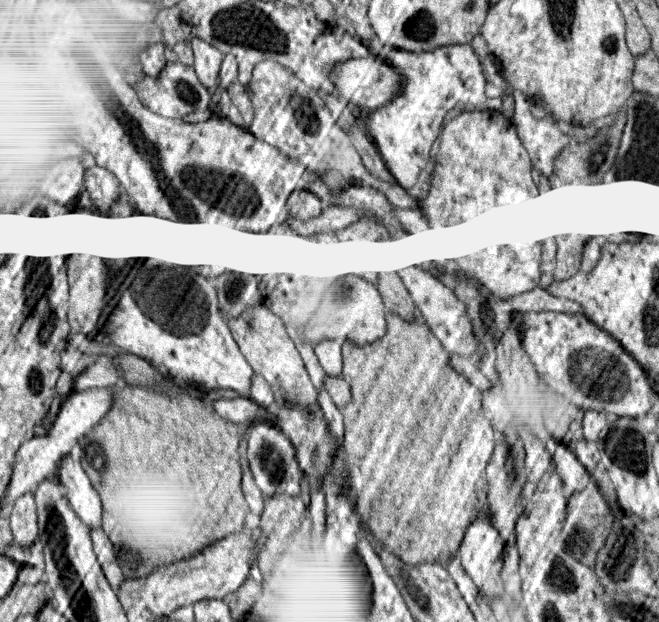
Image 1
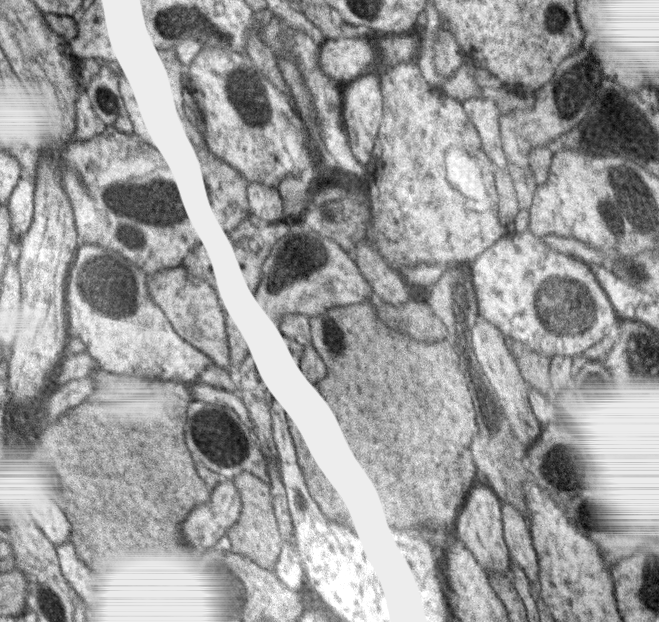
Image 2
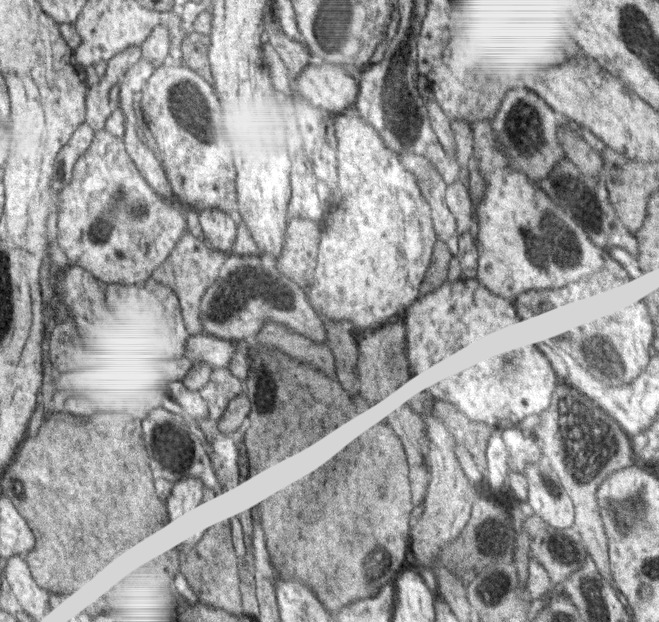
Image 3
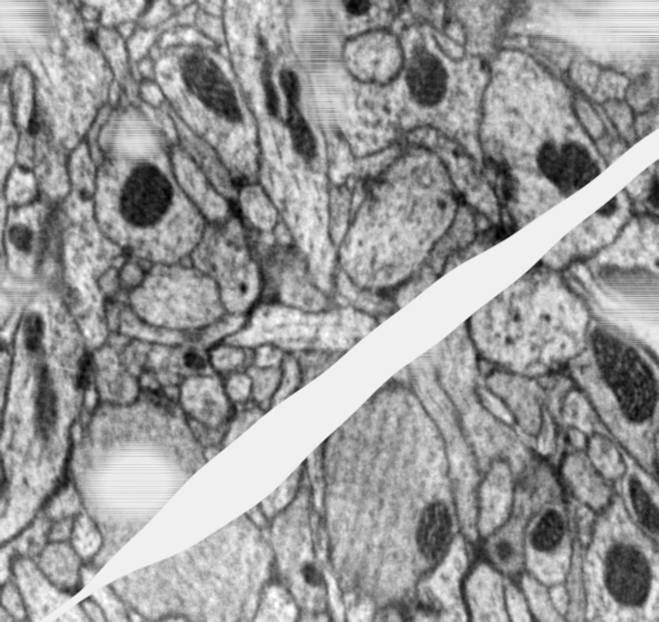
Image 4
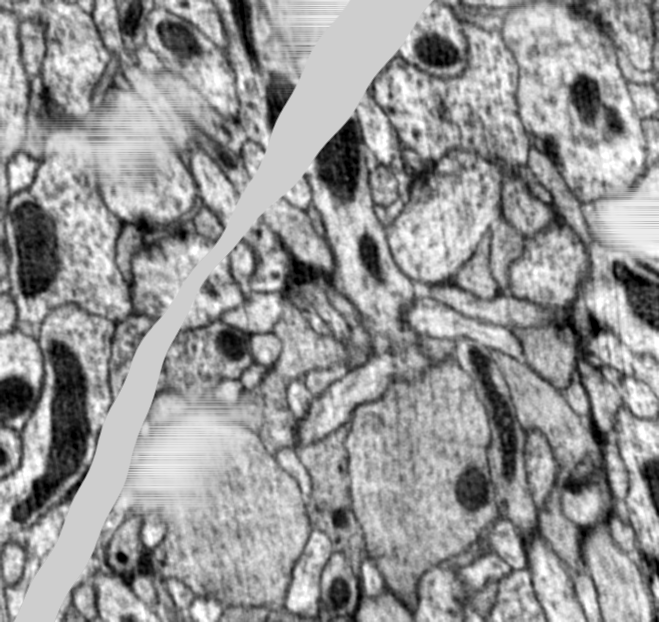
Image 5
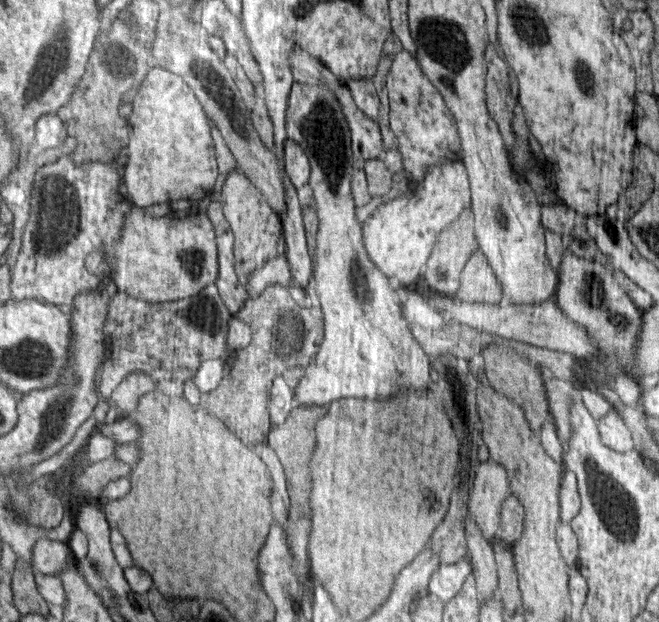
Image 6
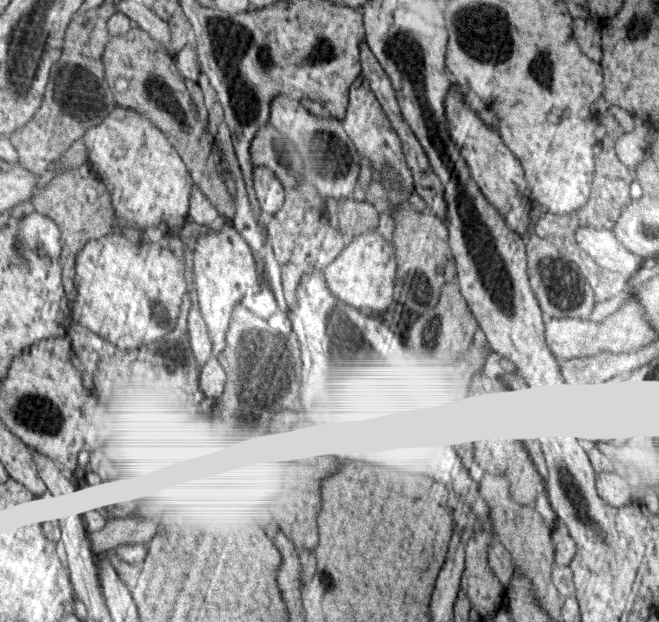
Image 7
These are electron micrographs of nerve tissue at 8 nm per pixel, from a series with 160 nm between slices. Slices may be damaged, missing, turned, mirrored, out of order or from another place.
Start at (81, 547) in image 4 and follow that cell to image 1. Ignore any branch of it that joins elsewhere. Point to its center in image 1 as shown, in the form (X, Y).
(86, 502)

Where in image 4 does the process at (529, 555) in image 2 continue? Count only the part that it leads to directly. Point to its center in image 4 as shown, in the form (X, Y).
(521, 616)

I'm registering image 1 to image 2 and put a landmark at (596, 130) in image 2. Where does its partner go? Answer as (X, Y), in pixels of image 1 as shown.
(636, 162)

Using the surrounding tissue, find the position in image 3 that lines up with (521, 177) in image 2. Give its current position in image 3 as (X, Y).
(463, 224)

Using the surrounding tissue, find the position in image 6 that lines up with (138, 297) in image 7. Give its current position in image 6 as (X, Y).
(162, 260)

